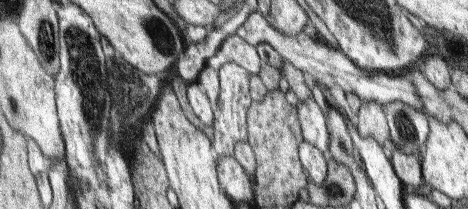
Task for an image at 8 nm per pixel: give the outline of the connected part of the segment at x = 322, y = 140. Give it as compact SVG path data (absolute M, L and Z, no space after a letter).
M306 99L306 101L299 102L295 109L299 115L299 126L304 140L321 150L323 155L329 159L326 116L319 105L314 99Z

